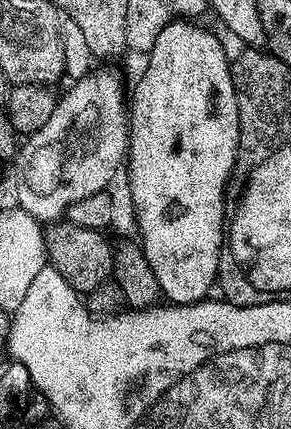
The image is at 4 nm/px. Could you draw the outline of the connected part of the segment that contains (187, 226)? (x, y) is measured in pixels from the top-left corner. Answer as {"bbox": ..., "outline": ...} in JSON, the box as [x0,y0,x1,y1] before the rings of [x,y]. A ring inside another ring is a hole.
{"bbox":[128,18,240,304],"outline":[[[179,18],[164,26],[145,57],[147,68],[143,70],[138,85],[134,88],[134,101],[128,104],[128,171],[132,186],[132,202],[134,203],[134,218],[138,221],[140,245],[142,253],[148,258],[148,266],[152,266],[152,274],[156,274],[156,282],[161,295],[172,304],[195,304],[206,299],[208,286],[215,284],[218,278],[218,260],[222,256],[224,229],[228,224],[228,208],[226,212],[226,183],[236,172],[238,162],[238,143],[240,142],[240,114],[234,89],[234,74],[232,60],[226,57],[222,44],[206,28],[201,28],[198,22]]]}

